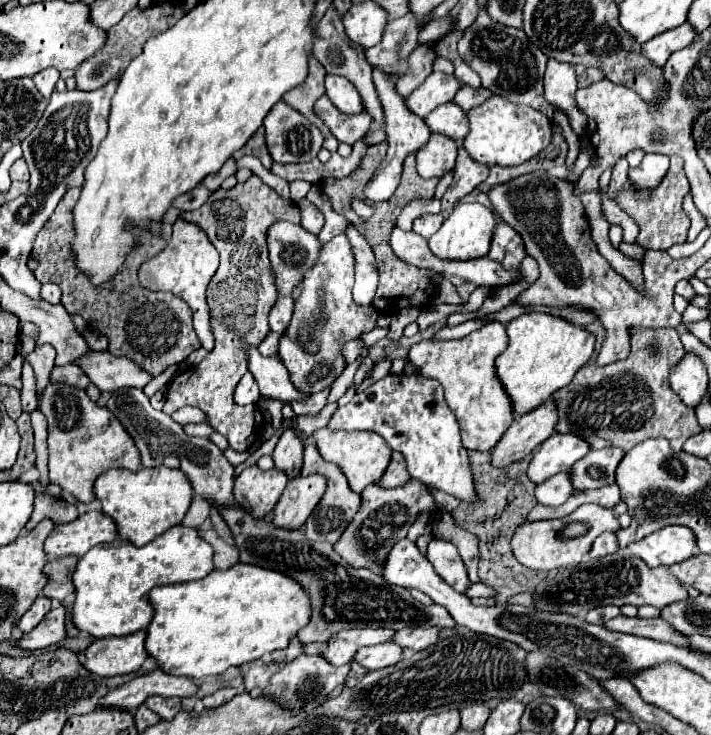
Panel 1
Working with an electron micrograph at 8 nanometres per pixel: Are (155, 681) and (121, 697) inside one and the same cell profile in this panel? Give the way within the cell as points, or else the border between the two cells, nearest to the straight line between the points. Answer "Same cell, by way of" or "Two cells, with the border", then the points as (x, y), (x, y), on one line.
Same cell, by way of (121, 695)

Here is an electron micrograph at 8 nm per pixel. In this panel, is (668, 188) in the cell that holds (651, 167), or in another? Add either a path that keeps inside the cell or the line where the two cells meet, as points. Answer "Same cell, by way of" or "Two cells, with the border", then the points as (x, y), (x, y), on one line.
Two cells, with the border (630, 168), (628, 174), (633, 185), (638, 186), (638, 188), (652, 188), (652, 186), (657, 186), (667, 174), (670, 167), (670, 156)

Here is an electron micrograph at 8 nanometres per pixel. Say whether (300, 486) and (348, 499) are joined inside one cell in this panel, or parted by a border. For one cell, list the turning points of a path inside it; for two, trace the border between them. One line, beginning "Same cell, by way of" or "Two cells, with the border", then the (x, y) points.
Two cells, with the border (303, 529), (307, 519), (315, 510), (315, 507), (317, 507), (319, 501), (322, 501), (323, 495), (327, 490), (327, 478), (323, 474), (313, 473)

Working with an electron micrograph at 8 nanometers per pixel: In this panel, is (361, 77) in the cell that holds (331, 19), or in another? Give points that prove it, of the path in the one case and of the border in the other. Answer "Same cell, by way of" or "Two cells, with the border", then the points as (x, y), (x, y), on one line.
Same cell, by way of (338, 25)

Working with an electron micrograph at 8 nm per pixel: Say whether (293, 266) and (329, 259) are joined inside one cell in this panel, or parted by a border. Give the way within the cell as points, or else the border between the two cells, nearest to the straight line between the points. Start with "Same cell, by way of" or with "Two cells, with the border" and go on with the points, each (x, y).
Two cells, with the border (298, 291), (300, 284), (306, 277), (306, 274), (310, 272), (310, 270), (317, 264), (319, 255), (322, 253), (324, 244)

